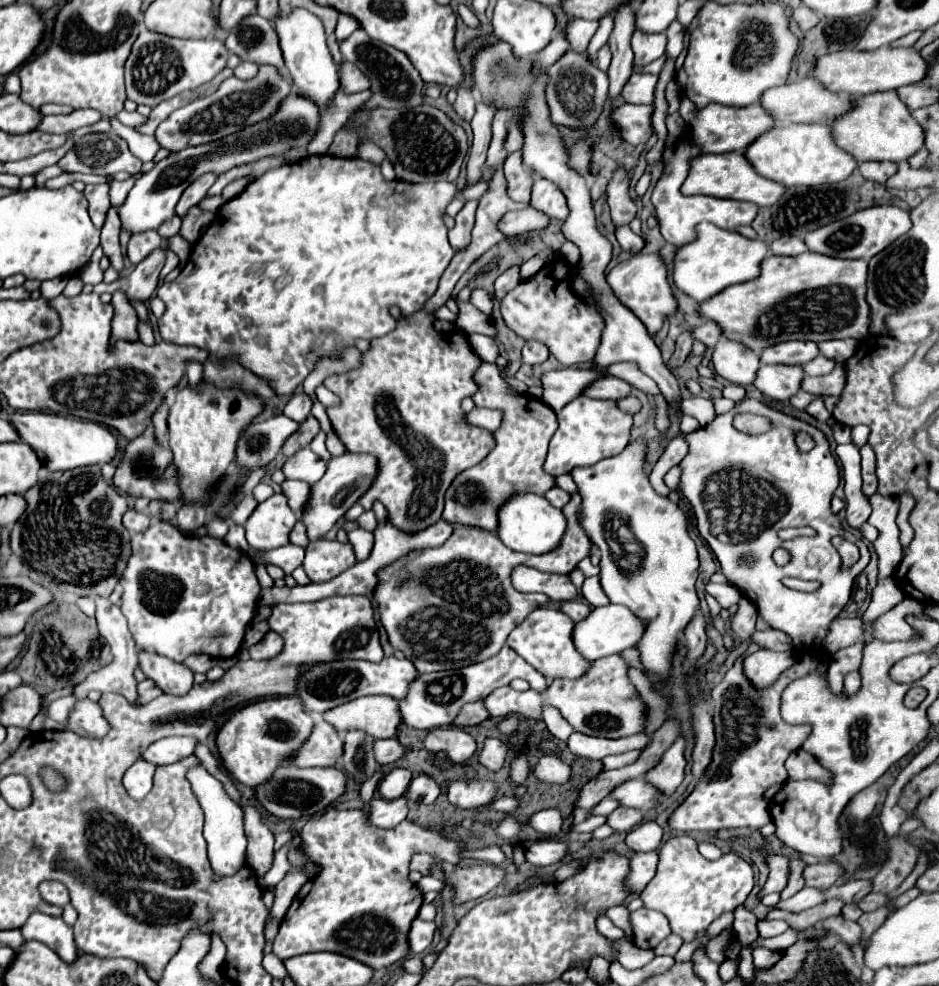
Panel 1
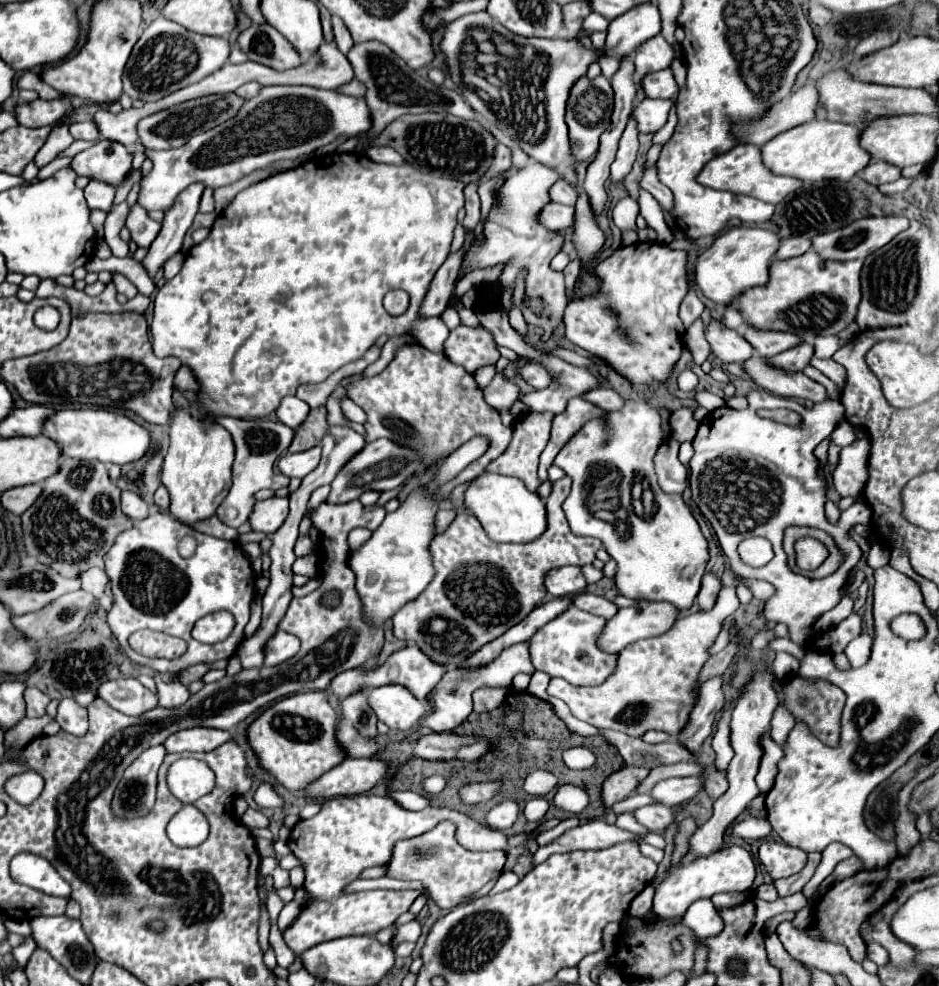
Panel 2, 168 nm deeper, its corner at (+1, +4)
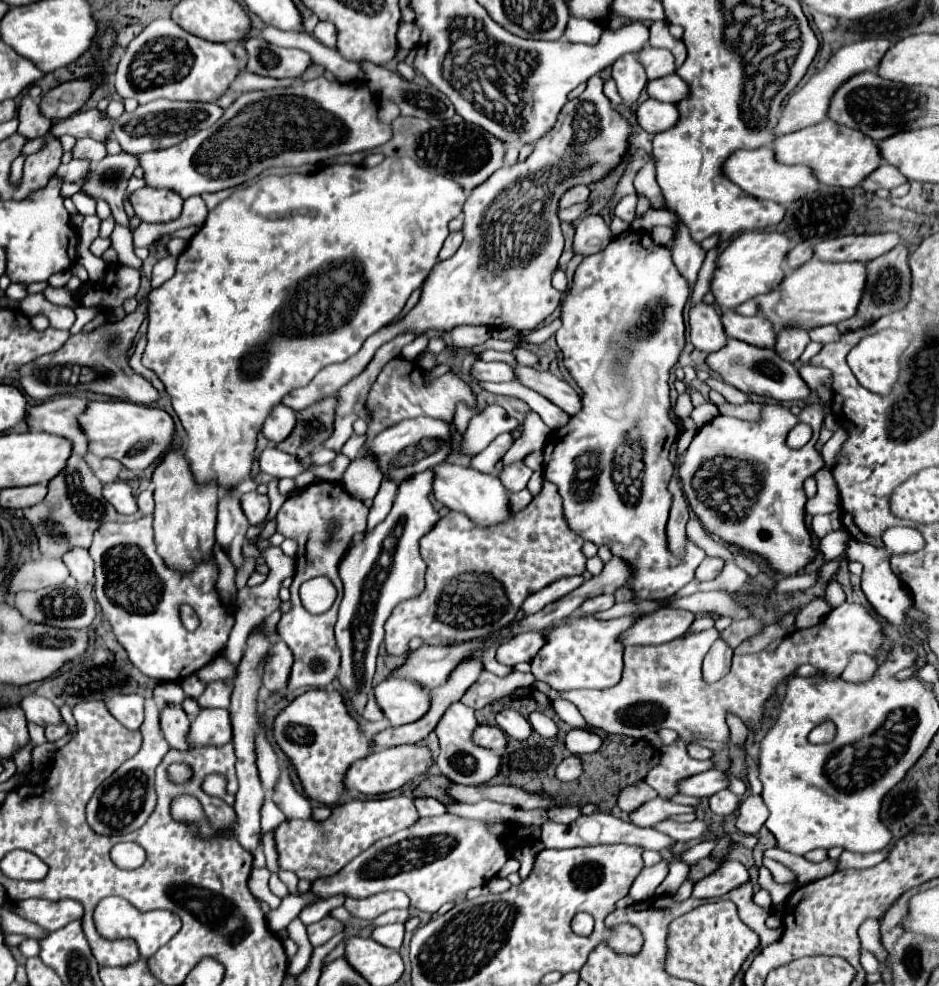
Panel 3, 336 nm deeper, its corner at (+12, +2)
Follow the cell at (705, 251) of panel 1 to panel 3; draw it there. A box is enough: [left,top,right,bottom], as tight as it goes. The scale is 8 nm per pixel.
[710,230,792,310]

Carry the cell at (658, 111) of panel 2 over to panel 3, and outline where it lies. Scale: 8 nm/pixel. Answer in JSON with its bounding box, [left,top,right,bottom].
[636,98,678,132]

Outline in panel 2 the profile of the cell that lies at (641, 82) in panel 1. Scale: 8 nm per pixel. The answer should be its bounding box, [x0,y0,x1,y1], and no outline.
[641,68,679,98]

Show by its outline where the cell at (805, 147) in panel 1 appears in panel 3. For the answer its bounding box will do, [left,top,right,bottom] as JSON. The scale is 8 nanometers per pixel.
[772,120,880,188]

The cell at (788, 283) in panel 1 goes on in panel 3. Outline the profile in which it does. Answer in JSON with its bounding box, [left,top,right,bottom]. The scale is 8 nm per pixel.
[756,260,866,330]

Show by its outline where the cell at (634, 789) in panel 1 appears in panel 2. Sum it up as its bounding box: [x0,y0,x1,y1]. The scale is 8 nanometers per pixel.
[651,776,703,806]

